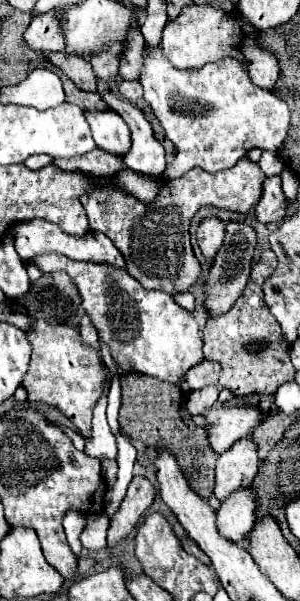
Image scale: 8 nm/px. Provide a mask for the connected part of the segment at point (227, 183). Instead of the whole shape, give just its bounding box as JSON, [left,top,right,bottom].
[82,158,264,294]

